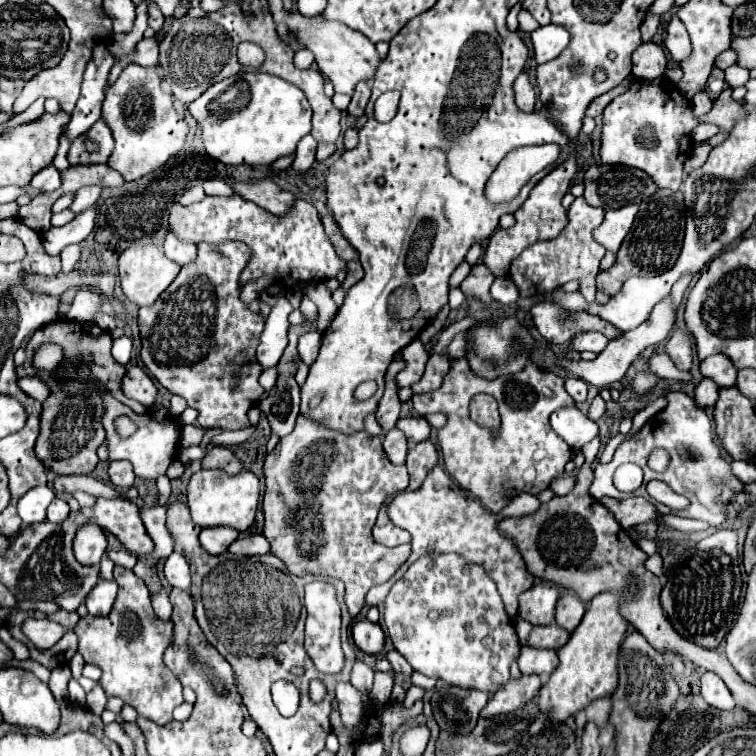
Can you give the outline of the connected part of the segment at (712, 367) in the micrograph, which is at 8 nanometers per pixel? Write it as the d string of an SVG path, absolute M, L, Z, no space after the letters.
M712 355L712 357L704 359L700 363L700 373L702 373L702 377L716 381L716 385L722 389L736 385L736 369L734 369L732 361L728 361L728 357L724 357L724 355Z

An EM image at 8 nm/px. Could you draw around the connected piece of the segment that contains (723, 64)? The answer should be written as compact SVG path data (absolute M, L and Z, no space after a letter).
M728 49L716 58L714 66L724 71L726 68L736 64L736 59L736 53L732 49Z

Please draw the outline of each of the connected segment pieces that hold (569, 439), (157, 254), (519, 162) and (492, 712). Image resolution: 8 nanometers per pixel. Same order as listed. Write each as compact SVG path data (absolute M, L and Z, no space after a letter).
M578 407L560 409L560 411L552 413L550 425L576 451L582 445L586 445L588 441L592 441L594 437L598 437L598 433L600 433L598 423L588 419Z
M132 243L126 251L122 251L122 255L118 259L118 277L120 277L124 297L138 307L152 305L166 291L166 287L176 279L178 271L180 271L180 265L170 261L164 255L164 251L156 245Z
M530 145L512 149L494 169L486 185L486 197L492 203L512 201L532 175L548 167L558 159L558 145Z
M522 675L520 681L510 679L508 685L498 691L488 705L480 711L480 717L496 717L504 713L512 713L520 709L520 705L526 705L532 701L532 697L540 691L540 677L538 675Z

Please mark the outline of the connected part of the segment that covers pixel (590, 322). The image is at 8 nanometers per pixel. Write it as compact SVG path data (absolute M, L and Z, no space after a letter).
M538 303L530 313L540 335L554 345L562 345L584 331L600 331L608 339L622 335L620 329L612 327L608 321L596 315L590 315L586 311L568 311L556 303Z

